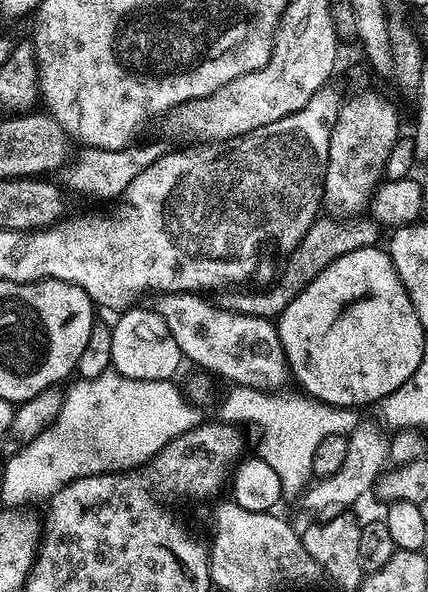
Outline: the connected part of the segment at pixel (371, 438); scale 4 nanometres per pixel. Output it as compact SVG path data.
M356 428L347 439L349 452L345 455L345 461L341 463L341 468L333 472L333 476L320 478L312 481L305 490L302 491L303 506L311 516L330 516L340 512L347 512L352 509L358 498L363 498L366 494L372 493L373 487L378 482L388 465L387 448L388 439L381 438L375 431L367 428Z

